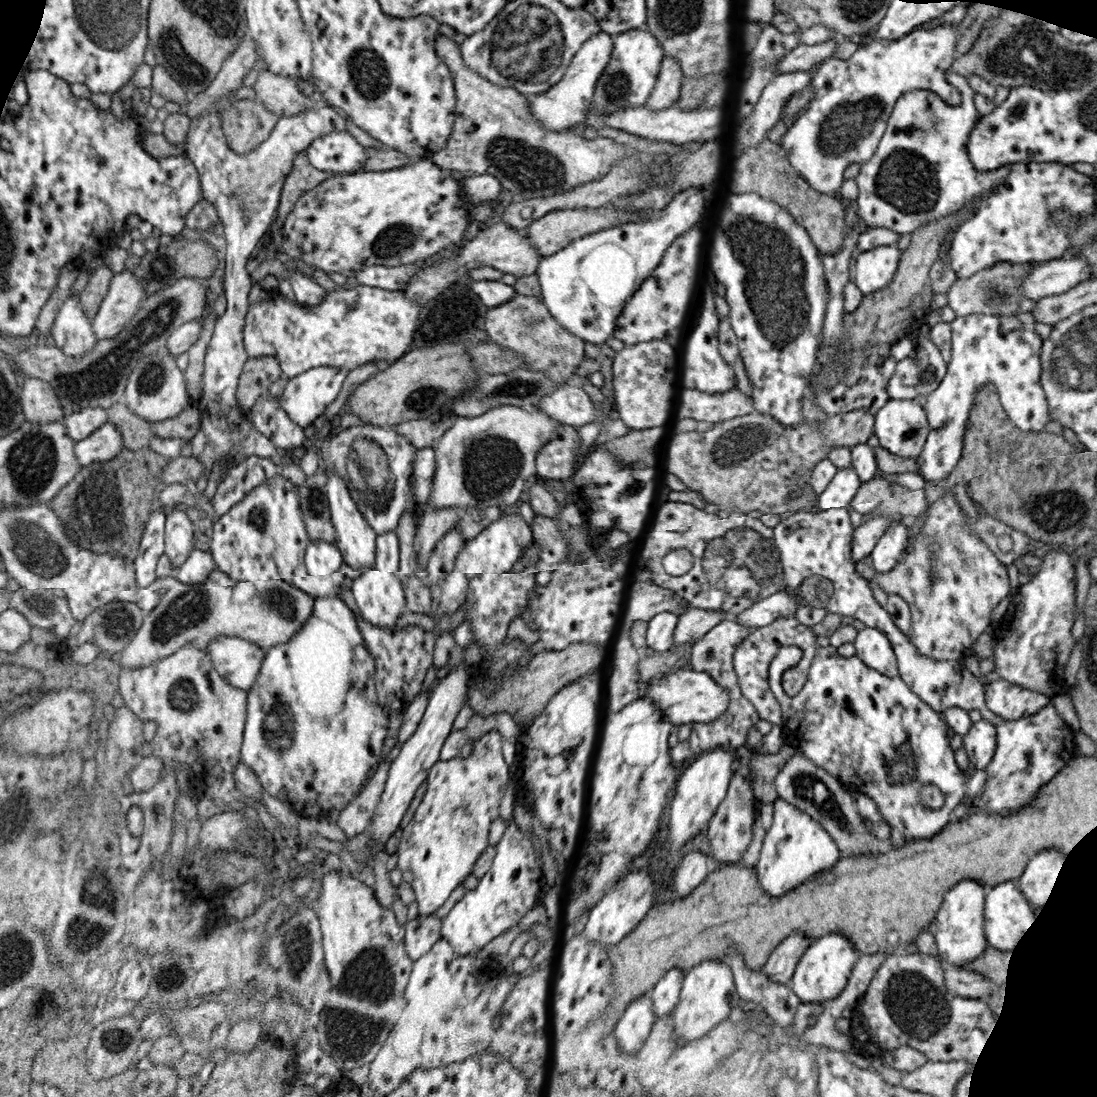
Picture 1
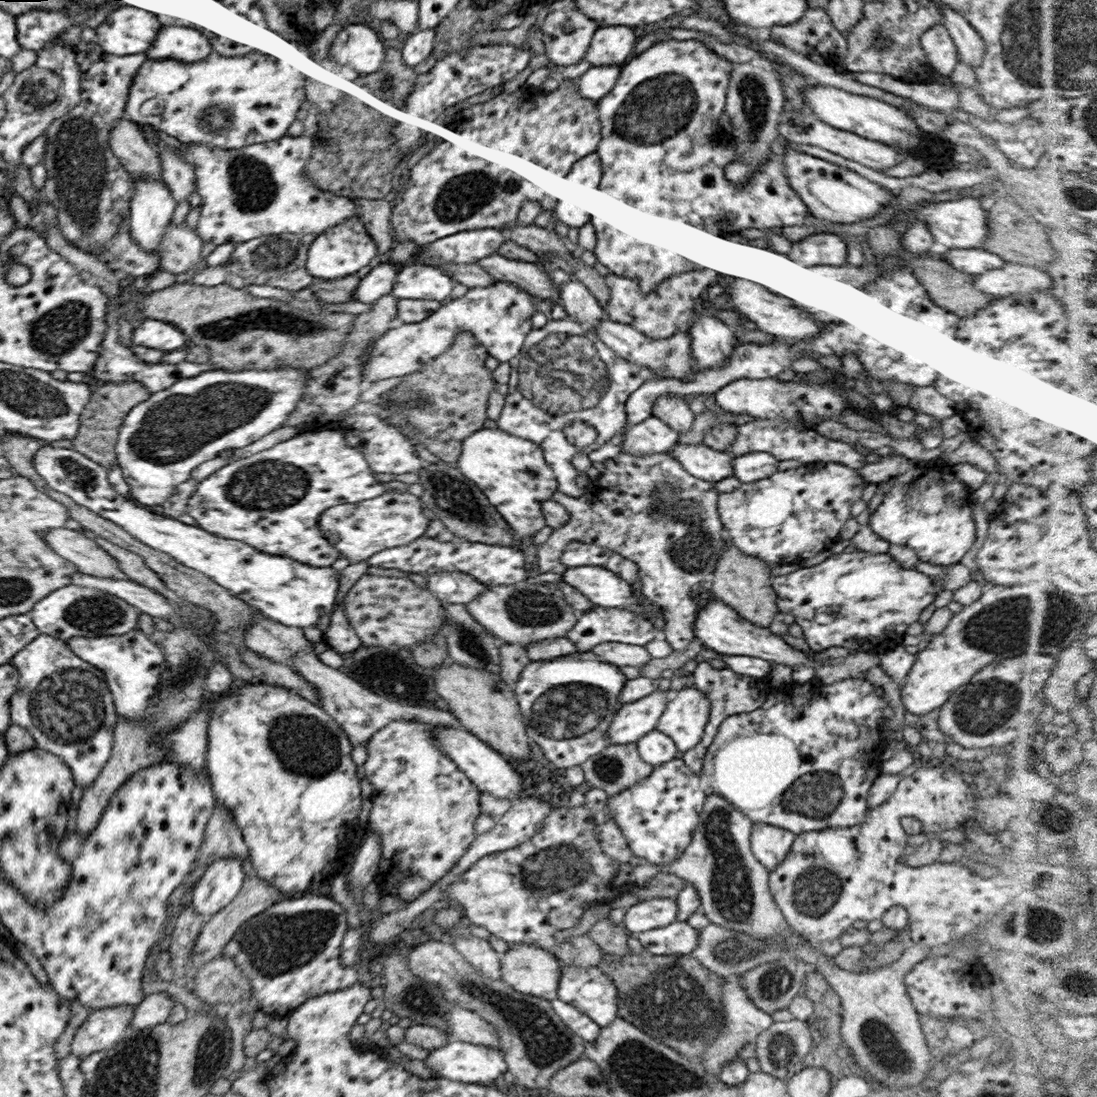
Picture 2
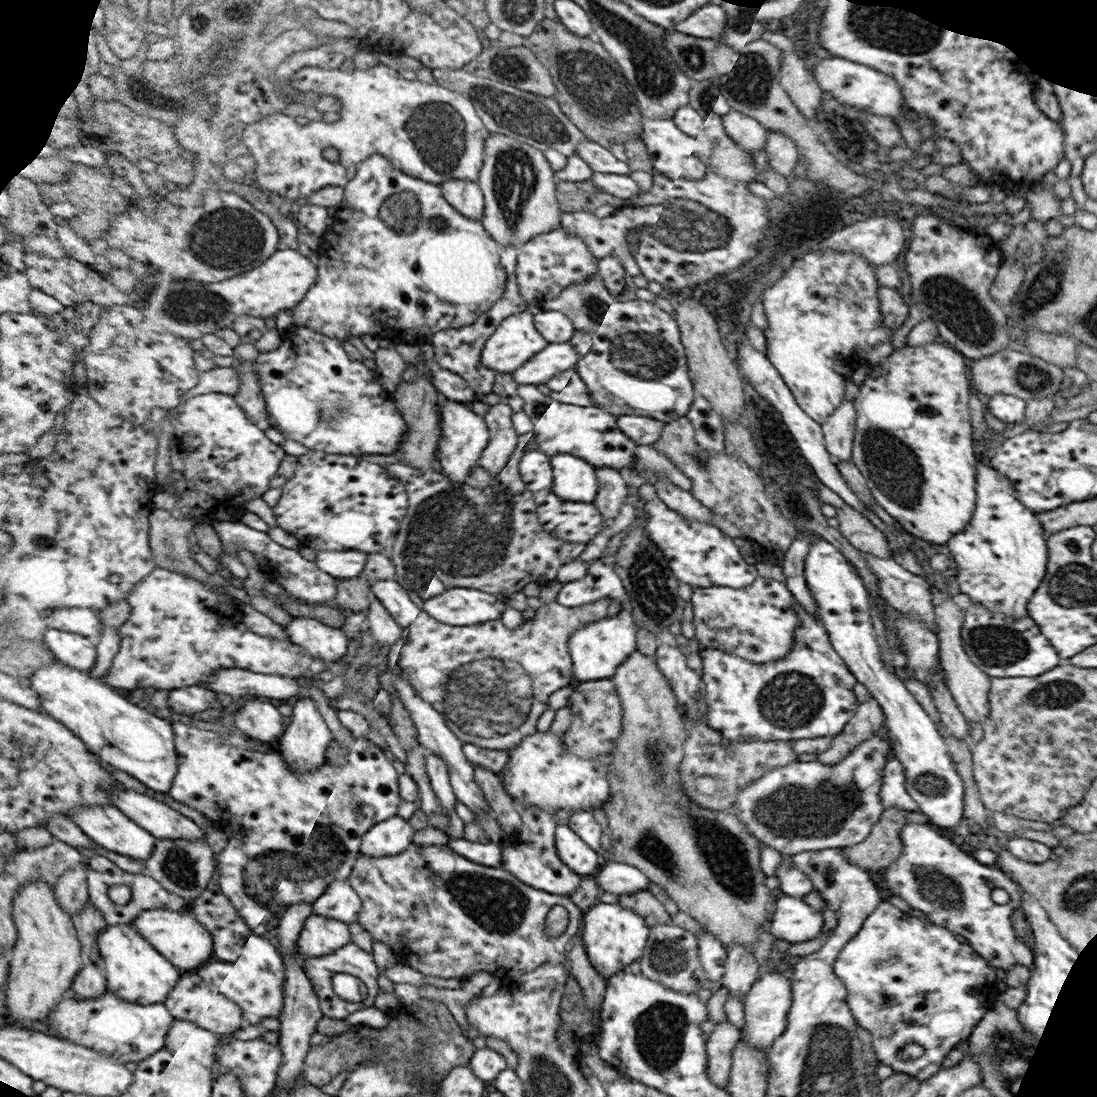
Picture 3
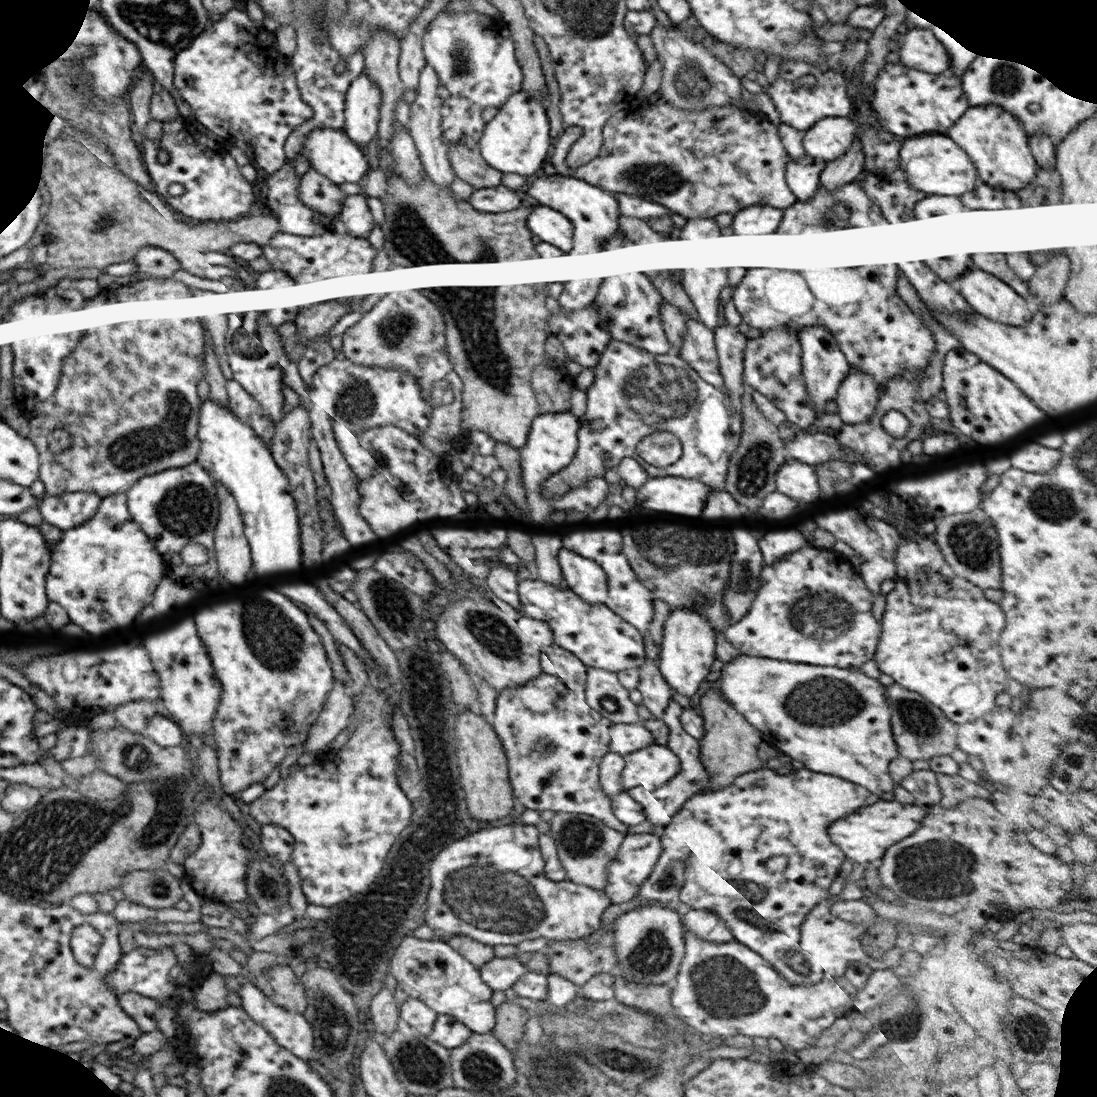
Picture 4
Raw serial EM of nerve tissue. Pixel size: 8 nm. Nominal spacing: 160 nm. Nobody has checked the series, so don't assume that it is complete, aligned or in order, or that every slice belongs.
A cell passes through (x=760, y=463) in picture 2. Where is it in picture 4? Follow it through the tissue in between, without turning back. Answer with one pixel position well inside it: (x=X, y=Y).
(x=778, y=542)

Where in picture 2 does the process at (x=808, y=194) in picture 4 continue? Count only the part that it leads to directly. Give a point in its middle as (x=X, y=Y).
(x=595, y=83)

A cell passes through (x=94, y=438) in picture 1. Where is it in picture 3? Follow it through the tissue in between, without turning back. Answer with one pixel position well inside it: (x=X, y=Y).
(x=680, y=158)

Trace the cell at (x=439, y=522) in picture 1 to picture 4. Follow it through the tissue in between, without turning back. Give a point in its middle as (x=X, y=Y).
(x=604, y=695)

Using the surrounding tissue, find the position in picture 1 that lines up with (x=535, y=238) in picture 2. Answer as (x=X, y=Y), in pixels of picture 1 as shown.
(x=867, y=598)

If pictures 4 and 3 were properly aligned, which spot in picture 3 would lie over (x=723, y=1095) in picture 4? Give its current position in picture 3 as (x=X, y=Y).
(x=444, y=33)

